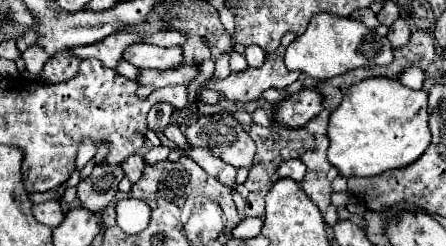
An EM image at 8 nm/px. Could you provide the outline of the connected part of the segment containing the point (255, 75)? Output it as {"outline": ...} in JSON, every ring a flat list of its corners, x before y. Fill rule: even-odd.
{"outline":[[286,33,282,37,282,43,276,49,276,53,266,55,266,61,262,67,232,73,230,77,226,77,222,81,208,81,208,87,222,91,222,95,226,99,242,101,242,103,260,99,262,91,266,91,270,87,286,89,300,75,298,71,288,71,284,65,284,49,294,41,294,37,296,37,294,33]]}

